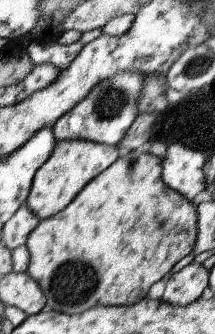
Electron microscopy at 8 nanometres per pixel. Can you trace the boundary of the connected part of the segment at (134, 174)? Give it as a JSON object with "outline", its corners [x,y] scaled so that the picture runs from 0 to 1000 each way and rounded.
{"outline":[[[679,446],[600,455],[414,542],[293,632],[181,659],[181,674],[126,713],[140,763],[126,814],[209,880],[219,937],[274,931],[340,943],[460,910],[628,913],[684,886],[716,847],[819,799],[814,787],[898,751],[921,683],[912,614],[758,542],[749,485]]]}

